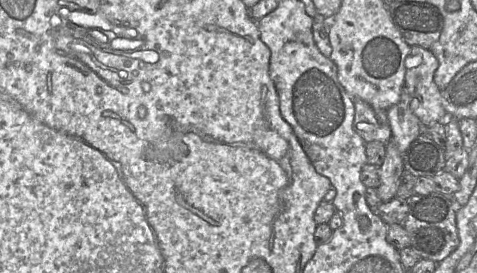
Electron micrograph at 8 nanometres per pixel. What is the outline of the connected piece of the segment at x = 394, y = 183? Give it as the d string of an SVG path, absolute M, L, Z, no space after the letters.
M390 140L386 143L386 152L383 163L379 166L380 184L376 188L382 202L389 201L396 196L398 183L404 172L402 153L395 143Z

